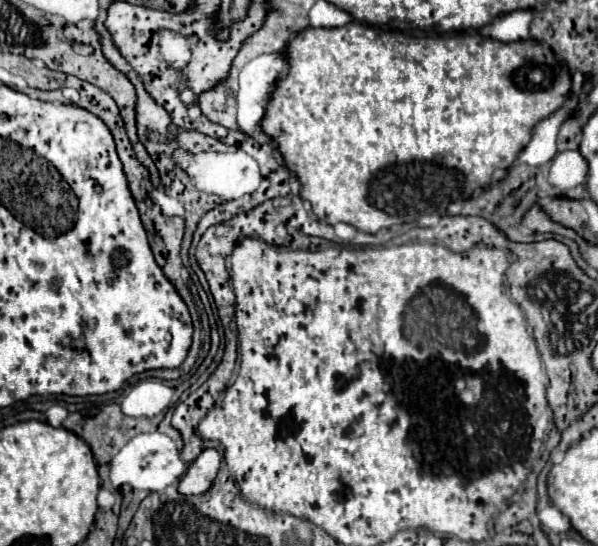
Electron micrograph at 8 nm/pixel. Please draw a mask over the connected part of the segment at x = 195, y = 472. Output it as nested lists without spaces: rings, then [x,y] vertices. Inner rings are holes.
[[[204,449],[194,463],[188,467],[186,475],[180,479],[178,491],[182,495],[202,495],[210,489],[220,467],[220,453],[216,449]]]

